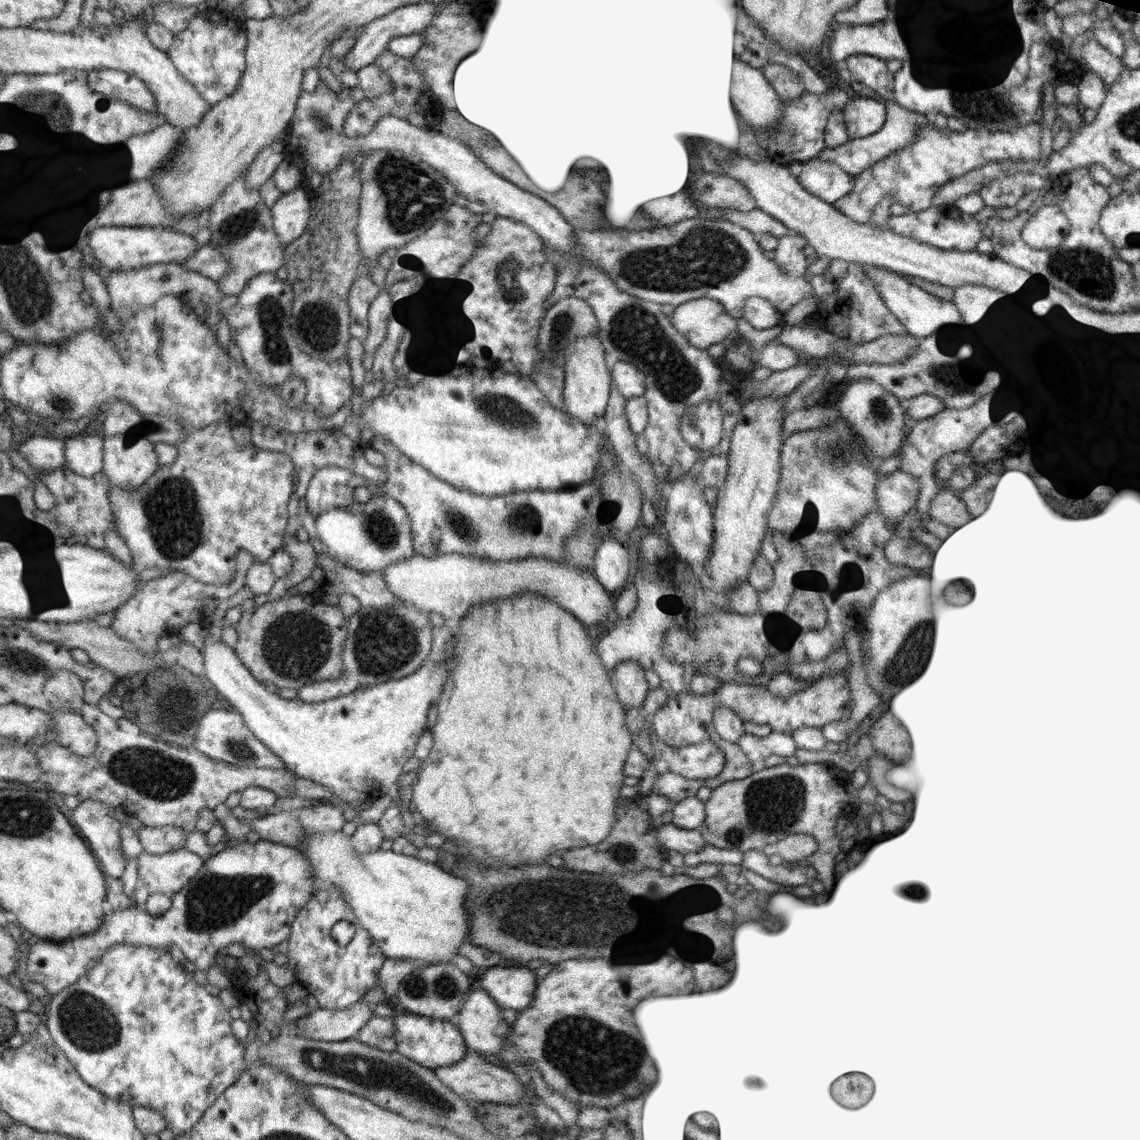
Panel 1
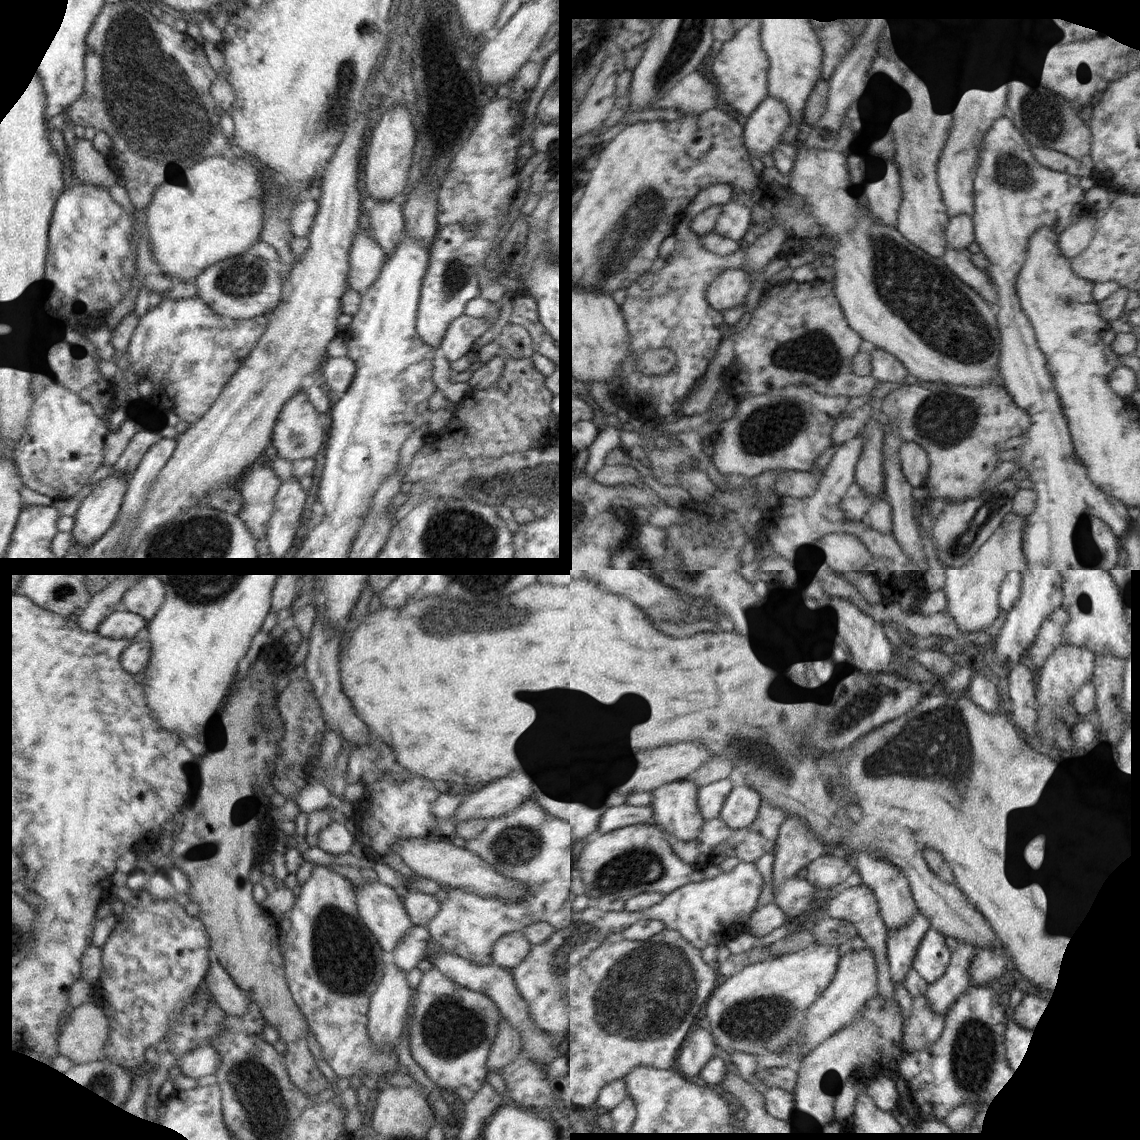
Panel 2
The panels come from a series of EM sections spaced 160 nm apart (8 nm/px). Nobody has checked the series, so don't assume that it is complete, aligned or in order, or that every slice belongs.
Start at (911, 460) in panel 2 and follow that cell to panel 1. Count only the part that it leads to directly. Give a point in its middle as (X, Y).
(291, 214)

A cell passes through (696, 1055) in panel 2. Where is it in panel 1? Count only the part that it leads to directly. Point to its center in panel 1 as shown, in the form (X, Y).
(953, 430)

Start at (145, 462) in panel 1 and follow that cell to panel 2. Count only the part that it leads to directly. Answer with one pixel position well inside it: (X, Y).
(731, 288)

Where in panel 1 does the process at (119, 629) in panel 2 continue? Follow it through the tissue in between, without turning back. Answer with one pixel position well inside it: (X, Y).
(478, 1019)

